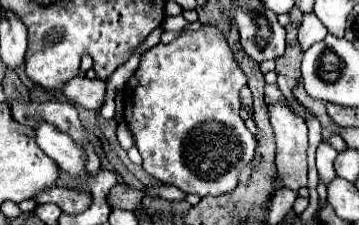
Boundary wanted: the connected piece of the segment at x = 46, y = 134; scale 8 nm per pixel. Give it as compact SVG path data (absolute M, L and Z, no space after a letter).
M39 122L35 128L39 148L53 158L61 170L71 174L73 178L85 172L85 152L59 128L47 122Z

